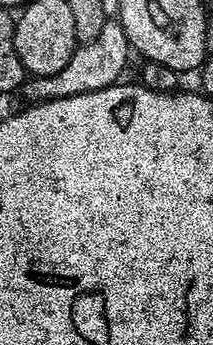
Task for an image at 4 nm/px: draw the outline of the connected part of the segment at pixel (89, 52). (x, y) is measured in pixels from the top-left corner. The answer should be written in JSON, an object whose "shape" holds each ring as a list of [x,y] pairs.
{"shape":[[[106,20],[103,31],[95,35],[95,39],[82,41],[73,50],[71,59],[55,75],[46,77],[33,77],[24,86],[23,93],[29,96],[30,102],[50,101],[51,99],[63,99],[71,95],[83,95],[91,91],[99,91],[103,87],[111,87],[122,80],[125,68],[129,65],[129,53],[131,46],[127,35],[123,31],[120,20]]]}

